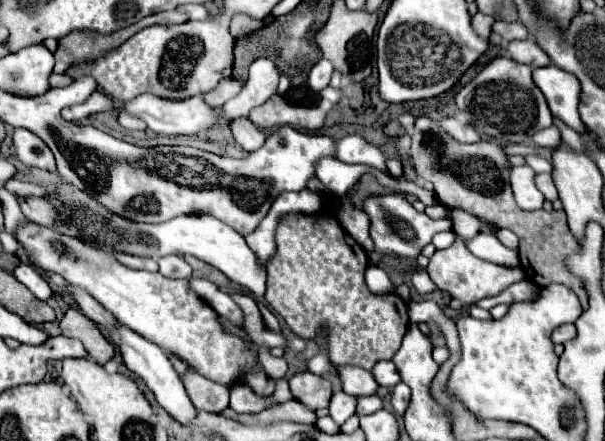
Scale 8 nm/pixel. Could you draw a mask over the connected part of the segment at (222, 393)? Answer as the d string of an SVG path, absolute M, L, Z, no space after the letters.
M197 371L187 373L181 377L187 389L187 395L191 397L193 405L199 411L219 413L225 407L229 407L229 389L225 385L217 385L215 381L209 381L207 377L201 377Z

